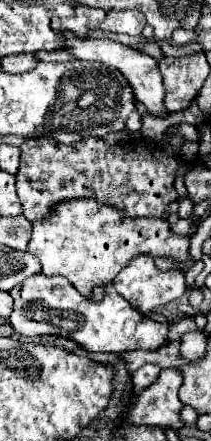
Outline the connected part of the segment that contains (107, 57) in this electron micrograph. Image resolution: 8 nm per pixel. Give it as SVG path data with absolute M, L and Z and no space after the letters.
M59 32L59 38L65 42L63 44L63 50L69 52L73 58L77 60L97 60L97 62L103 62L107 68L113 68L113 70L119 70L127 76L131 88L133 88L133 94L137 98L137 102L145 104L147 110L159 118L167 118L169 116L169 110L165 108L165 88L163 88L163 76L159 72L159 66L157 66L157 60L143 54L143 52L137 52L129 46L123 46L115 40L109 40L109 38L79 38L75 32Z

